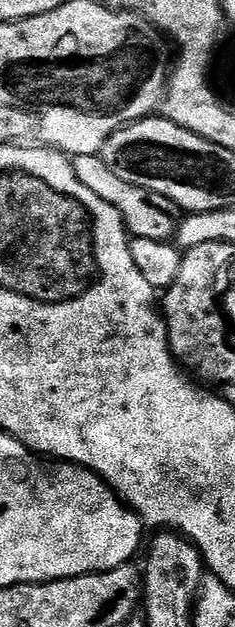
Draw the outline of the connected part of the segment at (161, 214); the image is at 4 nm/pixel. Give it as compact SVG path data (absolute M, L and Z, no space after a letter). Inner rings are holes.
M78 154L72 158L72 167L82 184L90 188L97 196L102 196L106 204L110 204L120 213L124 226L132 238L145 238L146 240L158 240L159 242L172 242L176 237L182 211L166 196L158 192L150 192L146 188L138 188L134 184L126 184L126 180L118 180L118 175L110 172L110 168L104 163L103 157L95 154Z

